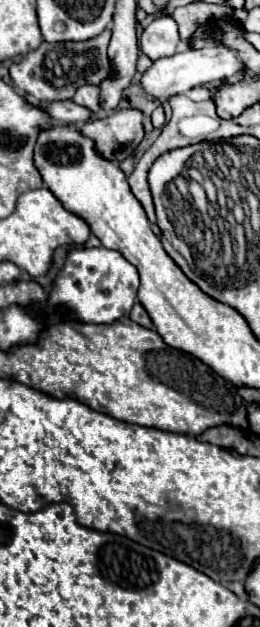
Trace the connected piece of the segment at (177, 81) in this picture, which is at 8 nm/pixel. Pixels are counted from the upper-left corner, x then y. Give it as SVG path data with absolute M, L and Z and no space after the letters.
M206 45L204 49L198 49L198 51L186 49L182 53L154 61L152 67L142 73L140 87L146 95L150 95L154 99L164 99L164 97L174 97L174 95L186 93L188 89L198 87L198 85L228 79L228 77L236 75L240 69L242 69L242 61L238 61L238 55L234 51L226 49L224 45Z

